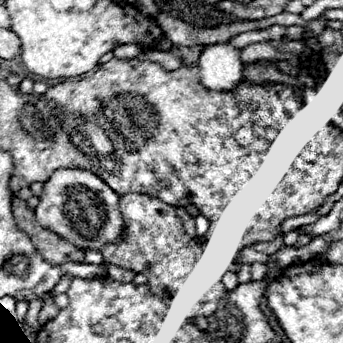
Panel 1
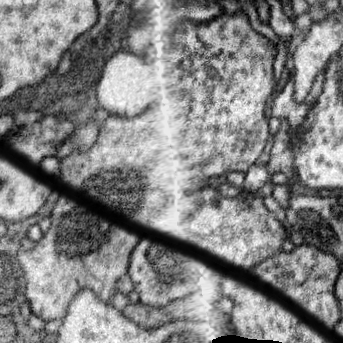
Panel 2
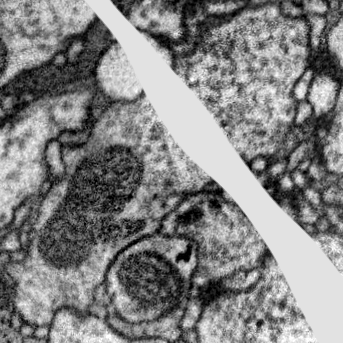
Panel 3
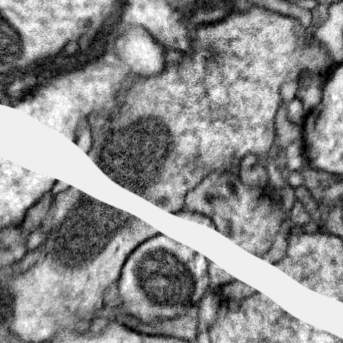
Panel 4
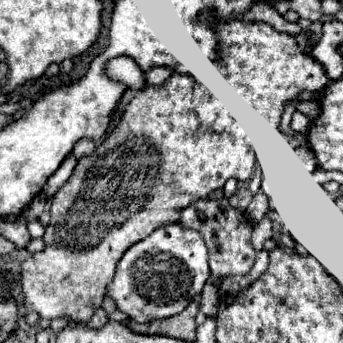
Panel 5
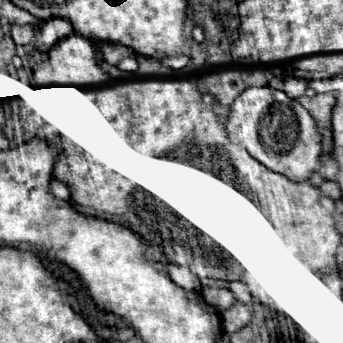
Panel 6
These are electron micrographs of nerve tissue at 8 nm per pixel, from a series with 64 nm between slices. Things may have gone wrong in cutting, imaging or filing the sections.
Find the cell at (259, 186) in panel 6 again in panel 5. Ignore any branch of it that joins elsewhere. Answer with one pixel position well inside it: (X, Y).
(177, 142)

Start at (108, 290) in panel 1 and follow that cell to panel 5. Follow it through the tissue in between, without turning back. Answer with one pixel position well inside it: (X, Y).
(290, 330)

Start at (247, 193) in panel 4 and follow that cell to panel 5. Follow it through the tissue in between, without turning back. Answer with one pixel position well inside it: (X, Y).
(228, 233)

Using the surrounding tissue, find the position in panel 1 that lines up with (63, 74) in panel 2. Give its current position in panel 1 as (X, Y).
(193, 10)

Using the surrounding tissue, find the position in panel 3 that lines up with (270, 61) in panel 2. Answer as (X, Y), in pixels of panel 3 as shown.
(300, 45)

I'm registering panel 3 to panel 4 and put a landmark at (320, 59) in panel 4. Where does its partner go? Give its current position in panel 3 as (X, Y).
(333, 64)

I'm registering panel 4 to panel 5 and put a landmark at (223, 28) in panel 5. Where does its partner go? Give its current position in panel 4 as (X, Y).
(219, 27)

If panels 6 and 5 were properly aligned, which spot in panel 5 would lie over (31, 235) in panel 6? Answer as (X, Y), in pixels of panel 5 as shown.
(118, 48)

